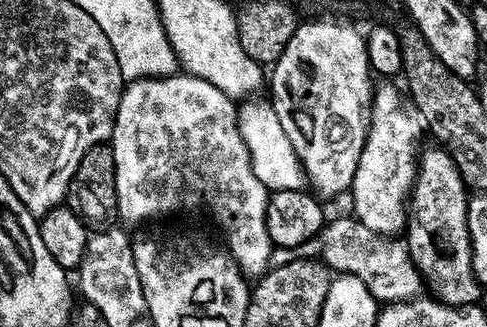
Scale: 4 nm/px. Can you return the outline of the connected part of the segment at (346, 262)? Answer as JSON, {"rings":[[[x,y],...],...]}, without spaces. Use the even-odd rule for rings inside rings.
{"rings":[[[353,215],[328,220],[320,231],[320,241],[319,255],[328,270],[336,274],[354,275],[363,281],[366,288],[373,293],[376,302],[403,302],[416,298],[422,292],[422,275],[413,265],[406,246],[398,240],[379,235]]]}

